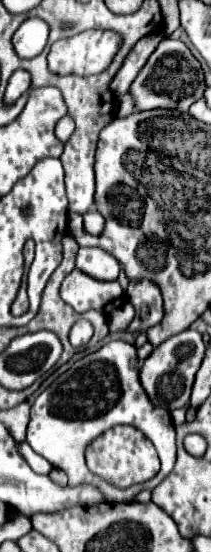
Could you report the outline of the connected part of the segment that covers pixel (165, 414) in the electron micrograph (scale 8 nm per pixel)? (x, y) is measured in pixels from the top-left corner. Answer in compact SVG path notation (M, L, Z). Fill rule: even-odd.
M114 340L104 344L98 352L92 352L76 360L64 374L60 374L32 404L30 424L26 440L34 452L44 456L54 468L60 468L68 474L68 482L74 484L94 484L106 494L106 502L132 502L140 490L152 490L174 468L176 458L176 434L170 420L169 410L158 408L150 402L146 390L142 390L140 378L140 360L136 348L124 340ZM116 424L132 424L142 430L156 446L162 460L162 468L151 480L134 484L126 490L110 486L106 480L92 474L84 460L84 448L104 430Z

